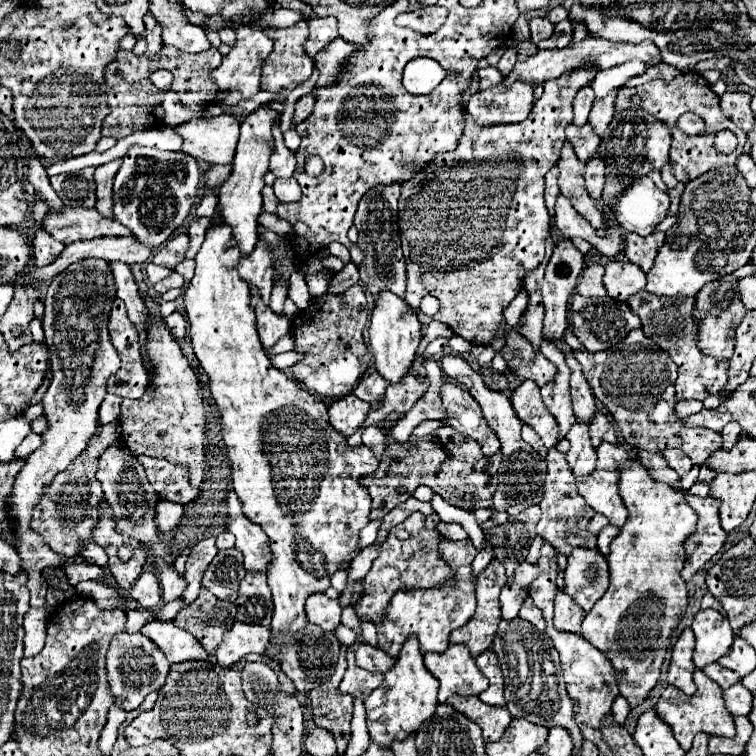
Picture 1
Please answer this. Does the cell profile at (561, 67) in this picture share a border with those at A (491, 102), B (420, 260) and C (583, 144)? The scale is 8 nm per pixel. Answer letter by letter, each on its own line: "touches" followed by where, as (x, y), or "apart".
A: touches (516, 80)
B: touches (572, 70)
C: apart

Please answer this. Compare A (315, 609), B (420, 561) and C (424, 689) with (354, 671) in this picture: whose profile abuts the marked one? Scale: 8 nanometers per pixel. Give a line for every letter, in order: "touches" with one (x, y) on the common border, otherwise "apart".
A: apart
B: apart
C: touches (377, 687)

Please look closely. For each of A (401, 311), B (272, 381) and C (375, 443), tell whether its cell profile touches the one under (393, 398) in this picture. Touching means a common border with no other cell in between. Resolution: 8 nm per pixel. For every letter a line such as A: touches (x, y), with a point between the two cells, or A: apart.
A: touches (401, 377)
B: touches (353, 445)
C: touches (367, 427)

